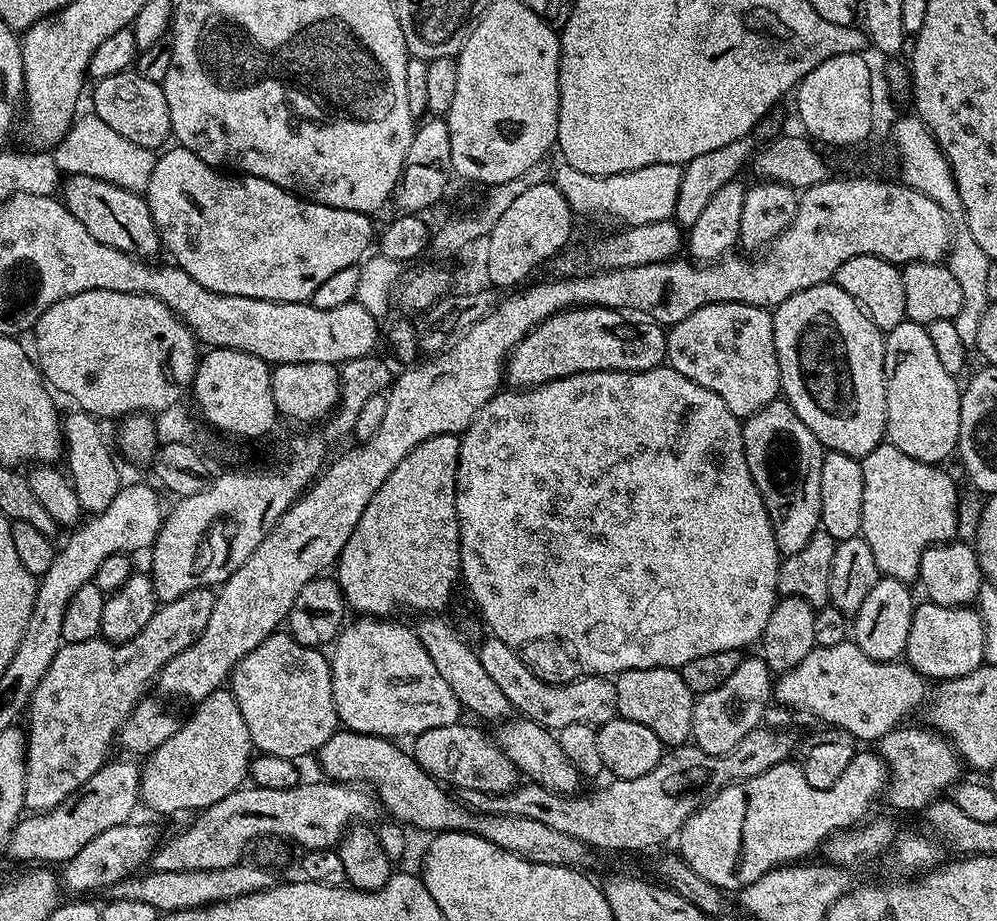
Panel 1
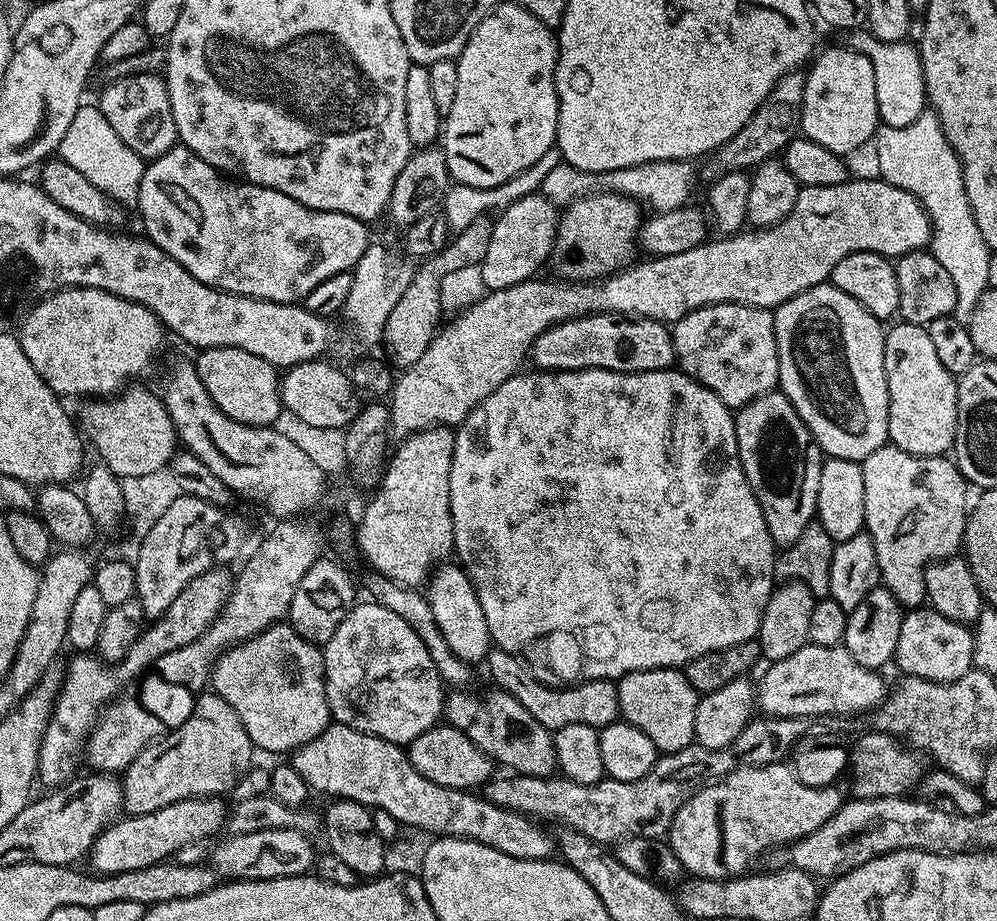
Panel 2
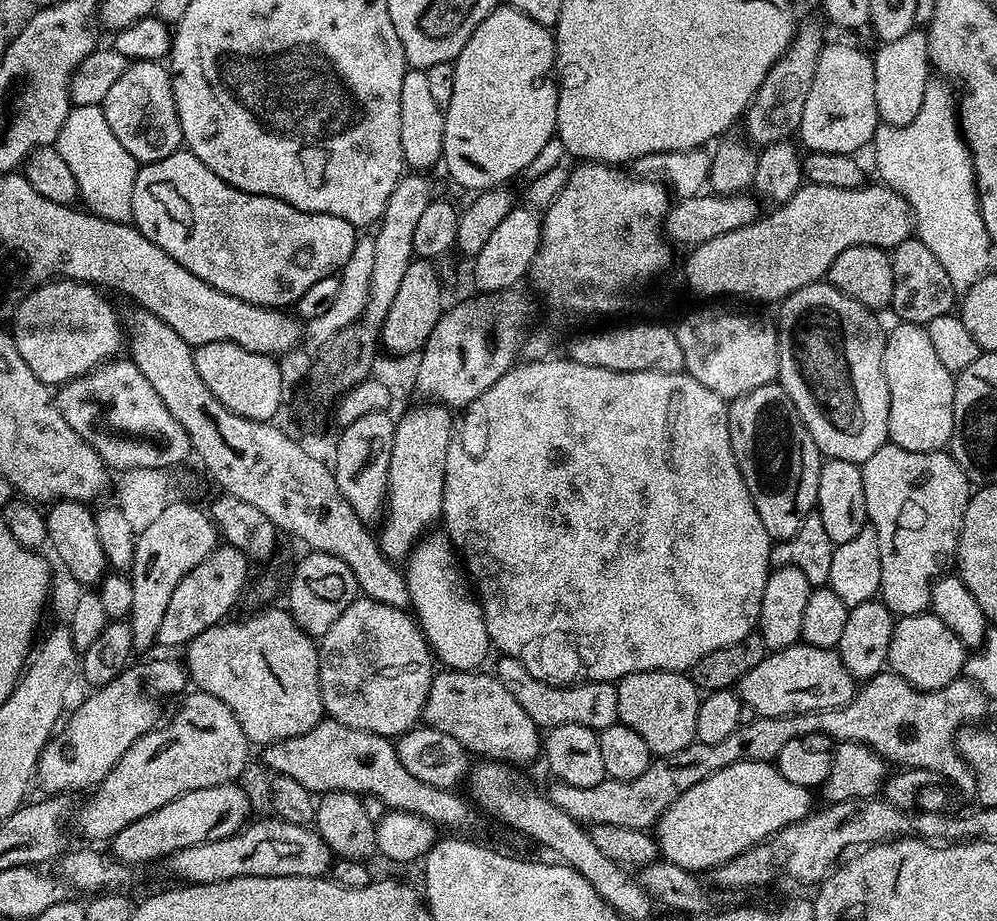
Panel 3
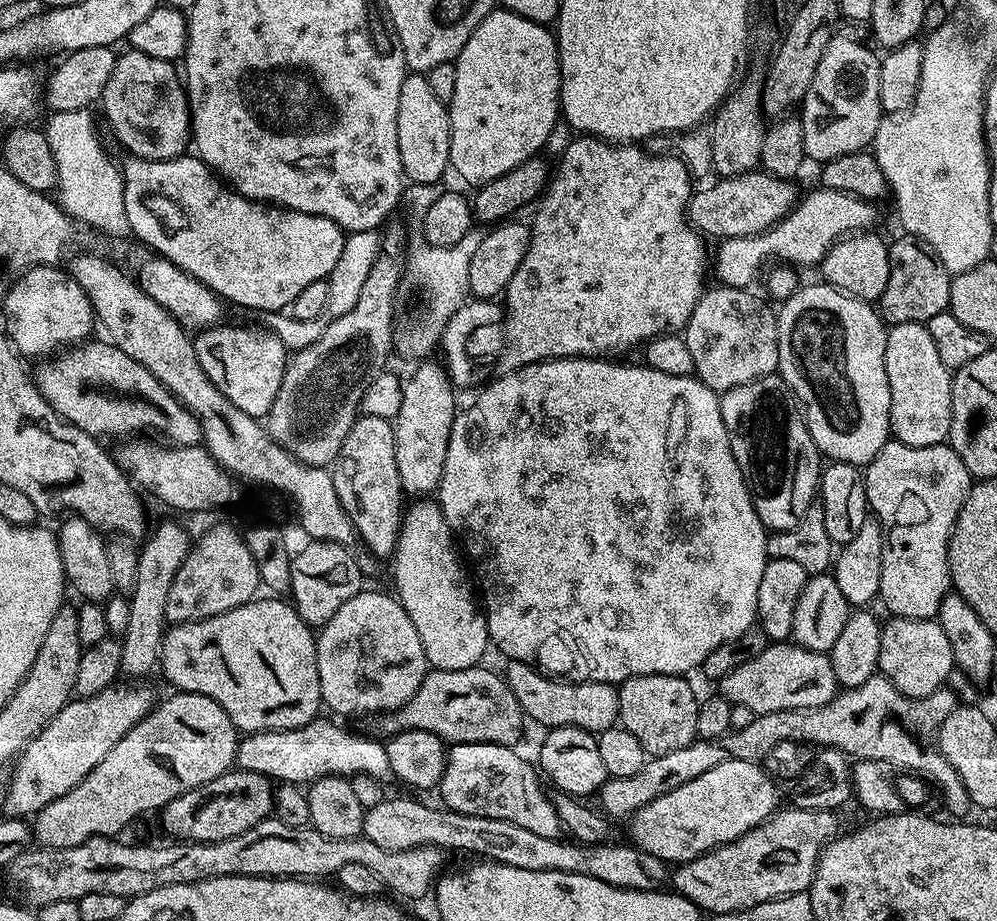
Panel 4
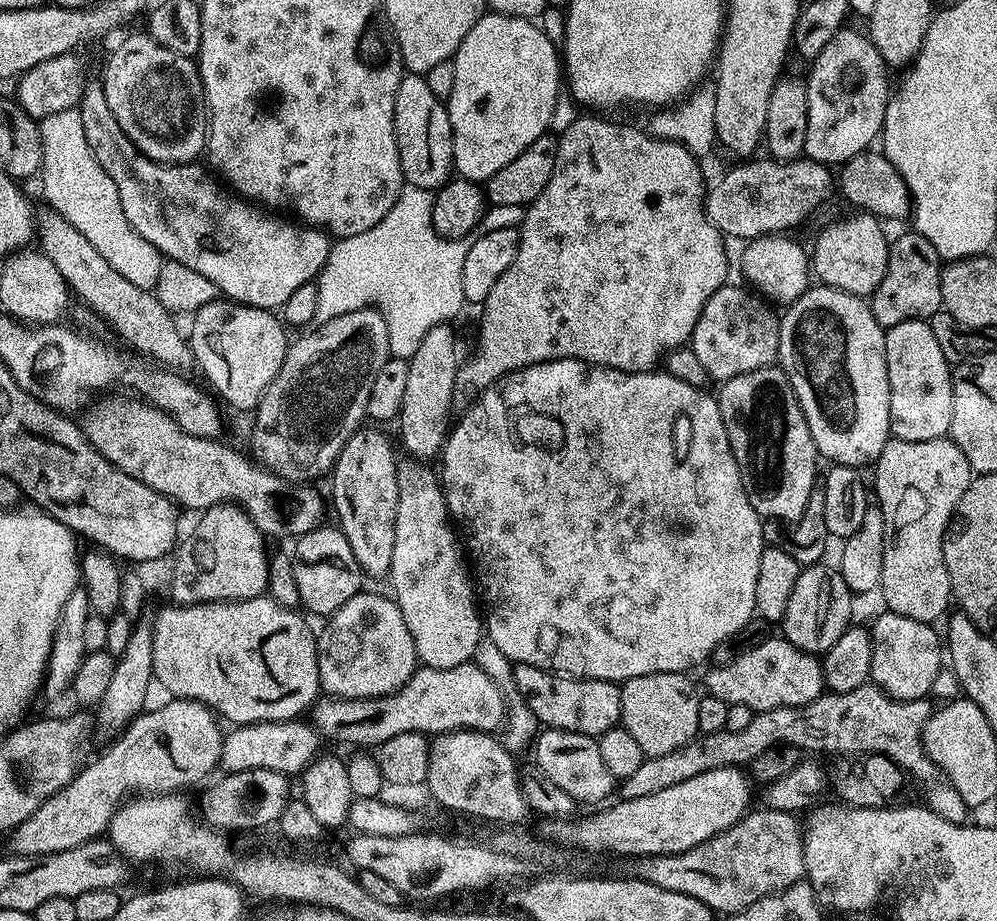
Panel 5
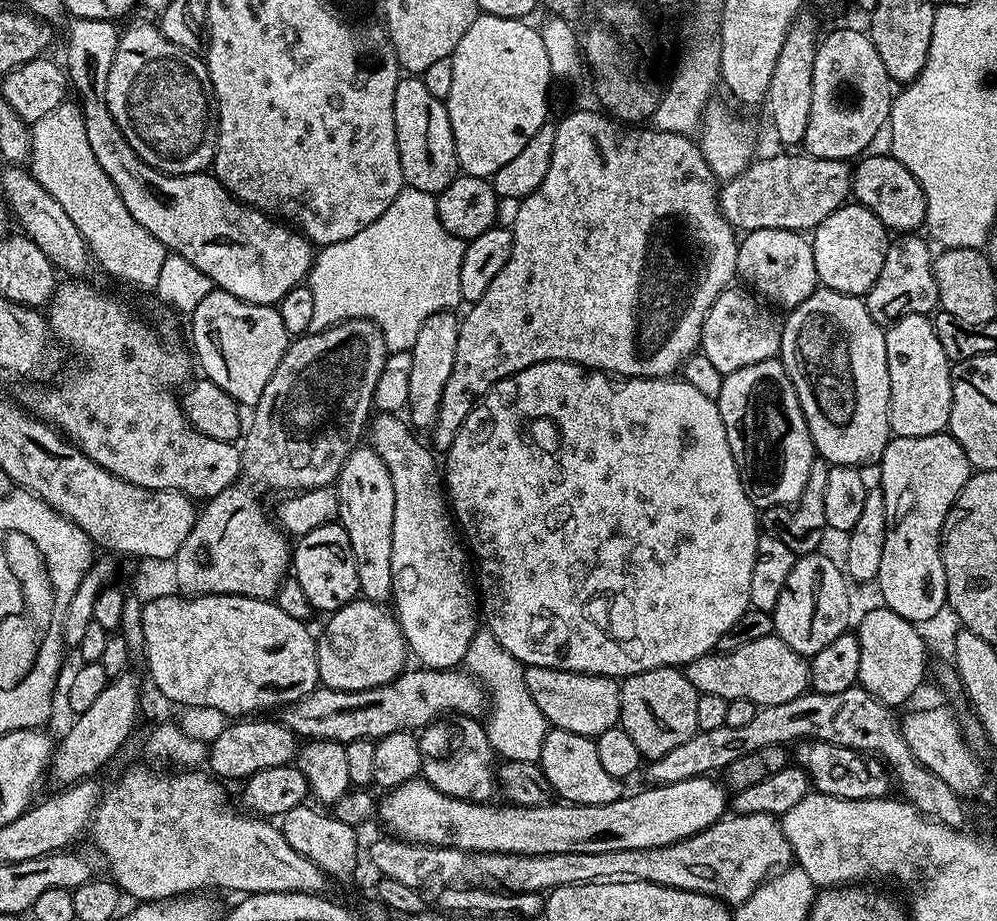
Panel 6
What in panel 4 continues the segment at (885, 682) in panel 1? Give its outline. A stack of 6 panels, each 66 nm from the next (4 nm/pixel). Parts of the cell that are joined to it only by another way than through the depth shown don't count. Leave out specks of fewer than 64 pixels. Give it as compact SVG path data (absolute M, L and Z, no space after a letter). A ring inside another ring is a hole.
M795 642L769 643L758 658L742 662L738 670L730 670L726 678L718 681L719 695L733 706L740 707L741 704L748 714L757 716L778 710L817 708L834 699L837 691L831 655L802 648Z

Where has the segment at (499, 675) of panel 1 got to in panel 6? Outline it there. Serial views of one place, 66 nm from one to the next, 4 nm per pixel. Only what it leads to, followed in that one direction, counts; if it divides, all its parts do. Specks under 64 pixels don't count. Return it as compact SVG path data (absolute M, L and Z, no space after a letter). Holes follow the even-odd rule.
M533 664L525 667L524 677L534 706L542 710L551 727L595 738L619 725L621 681L617 677L591 676L585 672L567 672Z

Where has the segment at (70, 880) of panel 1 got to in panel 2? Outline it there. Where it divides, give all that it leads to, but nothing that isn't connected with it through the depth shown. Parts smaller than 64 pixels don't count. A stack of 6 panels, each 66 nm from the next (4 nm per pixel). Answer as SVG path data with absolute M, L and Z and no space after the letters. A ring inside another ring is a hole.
M195 796L182 802L170 802L170 806L162 806L162 810L154 810L150 814L125 815L125 820L117 819L100 833L92 844L88 863L97 875L126 874L126 870L146 870L146 866L165 863L169 858L175 857L176 851L182 846L202 842L206 836L225 827L229 809L226 804L224 808L224 802L219 796Z

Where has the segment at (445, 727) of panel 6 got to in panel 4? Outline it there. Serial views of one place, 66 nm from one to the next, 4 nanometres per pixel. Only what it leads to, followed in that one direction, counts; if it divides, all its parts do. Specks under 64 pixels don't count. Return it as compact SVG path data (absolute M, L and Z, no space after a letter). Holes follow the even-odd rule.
M462 743L451 745L448 751L448 761L438 785L438 793L443 807L458 814L474 814L482 818L502 818L502 822L514 822L514 826L523 826L542 838L559 840L562 836L560 819L556 813L556 805L544 793L540 785L541 777L537 769L528 760L523 760L511 745L496 743Z

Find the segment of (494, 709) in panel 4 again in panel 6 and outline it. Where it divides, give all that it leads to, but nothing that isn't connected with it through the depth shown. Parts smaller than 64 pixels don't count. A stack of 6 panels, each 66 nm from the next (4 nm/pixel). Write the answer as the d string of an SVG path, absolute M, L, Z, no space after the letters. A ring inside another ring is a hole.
M416 666L413 672L404 670L389 684L374 686L370 689L343 692L338 689L318 686L310 694L298 698L298 702L290 702L279 709L278 719L285 724L301 741L333 740L346 745L355 739L381 740L386 734L395 732L411 732L424 729L425 726L447 717L449 714L459 714L480 718L486 712L486 693L484 685L467 670L455 668L426 668Z

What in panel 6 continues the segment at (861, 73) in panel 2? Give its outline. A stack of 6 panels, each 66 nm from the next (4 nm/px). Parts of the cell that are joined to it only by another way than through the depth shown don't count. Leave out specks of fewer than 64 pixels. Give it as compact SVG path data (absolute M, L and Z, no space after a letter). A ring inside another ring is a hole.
M836 28L828 37L816 45L814 58L814 98L810 98L810 122L806 122L803 151L809 156L827 160L847 160L867 153L872 139L887 125L892 109L894 82L878 58L871 35L867 31L859 32L856 28Z

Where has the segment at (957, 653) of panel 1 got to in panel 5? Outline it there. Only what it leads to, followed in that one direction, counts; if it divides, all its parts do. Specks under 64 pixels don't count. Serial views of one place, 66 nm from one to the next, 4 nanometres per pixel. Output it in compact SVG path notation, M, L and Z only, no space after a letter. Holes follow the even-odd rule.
M887 610L881 612L881 616L870 624L872 649L870 650L869 677L871 683L895 700L923 700L929 695L927 692L935 686L936 679L940 676L940 663L943 665L946 660L945 653L942 651L941 633L935 632L932 624L923 624L897 612Z

